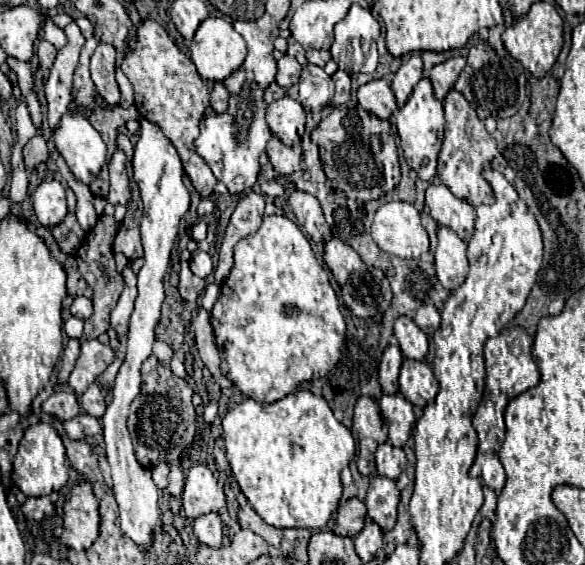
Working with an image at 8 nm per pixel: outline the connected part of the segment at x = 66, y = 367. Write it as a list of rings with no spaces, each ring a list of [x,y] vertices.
[[[69,339],[67,345],[65,345],[65,351],[63,351],[63,357],[59,361],[61,365],[61,371],[59,371],[59,383],[65,383],[69,373],[73,371],[73,365],[77,361],[77,355],[79,355],[79,341],[77,339]]]

